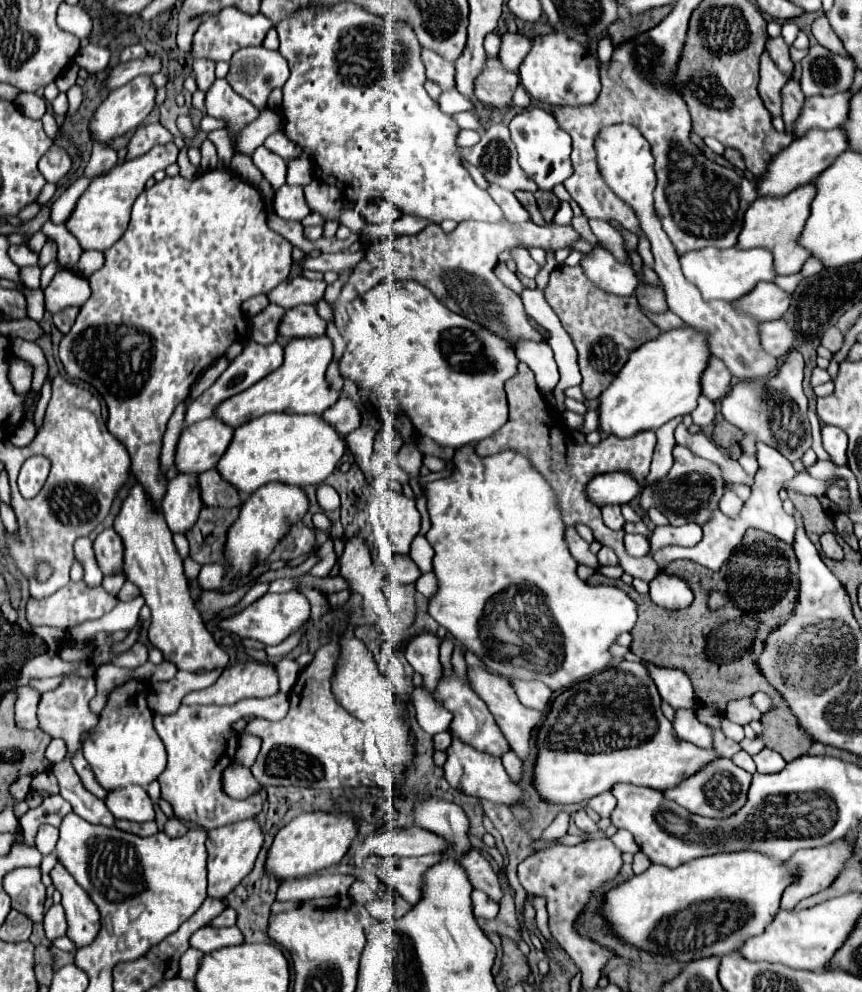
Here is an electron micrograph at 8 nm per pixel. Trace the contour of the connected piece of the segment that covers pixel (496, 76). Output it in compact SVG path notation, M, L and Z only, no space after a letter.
M489 56L483 74L479 74L475 80L475 98L487 106L505 108L511 104L517 84L519 76L515 72L503 70L503 66L499 66L499 60Z

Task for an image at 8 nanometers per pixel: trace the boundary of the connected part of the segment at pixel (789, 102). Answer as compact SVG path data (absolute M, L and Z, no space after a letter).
M793 78L785 84L783 88L783 120L785 120L785 130L787 132L793 132L793 124L795 124L795 118L799 118L799 110L803 108L803 92L799 88L799 82Z

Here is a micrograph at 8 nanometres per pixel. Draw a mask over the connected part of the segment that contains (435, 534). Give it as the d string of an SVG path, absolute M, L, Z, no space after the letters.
M463 446L453 456L451 476L425 484L425 490L427 490L427 508L429 508L429 516L431 516L431 530L425 536L435 550L433 572L439 580L439 590L429 600L429 614L441 626L445 626L453 634L453 638L461 640L461 644L467 650L471 650L487 666L489 672L495 672L495 674L509 678L509 680L511 678L539 680L539 682L547 684L553 692L575 686L575 682L583 682L583 680L587 680L587 678L591 678L591 676L595 676L595 674L599 674L611 666L613 656L611 656L609 648L617 642L619 634L629 632L635 626L637 604L623 590L619 590L615 586L602 584L593 586L579 580L577 562L571 558L571 554L567 550L567 542L563 542L565 524L561 520L561 510L557 506L555 492L549 488L545 478L531 466L529 458L525 458L523 454L519 454L515 450L507 450L507 452L499 452L495 456L481 458L475 454L473 446Z

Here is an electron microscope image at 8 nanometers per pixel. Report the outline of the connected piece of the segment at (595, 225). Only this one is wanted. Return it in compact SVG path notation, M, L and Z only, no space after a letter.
M589 220L589 224L591 224L591 230L593 230L593 234L597 236L599 244L601 244L603 248L607 248L607 252L611 252L611 254L617 258L617 262L631 264L629 254L627 254L625 246L623 246L621 234L619 234L609 222L603 222L603 220Z

